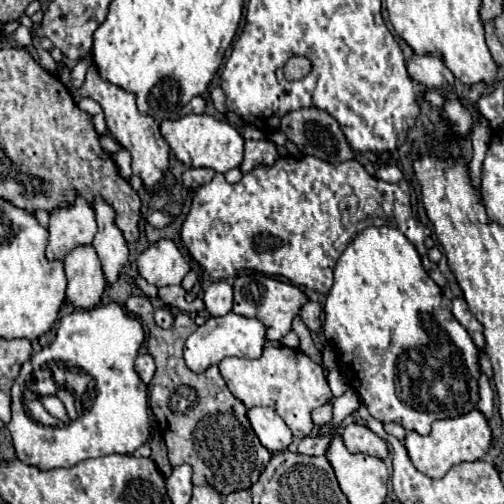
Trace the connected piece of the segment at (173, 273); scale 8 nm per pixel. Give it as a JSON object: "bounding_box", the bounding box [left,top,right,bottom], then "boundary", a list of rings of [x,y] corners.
{"bounding_box":[136,239,190,287],"boundary":[[[160,239],[158,243],[144,249],[138,255],[136,265],[140,277],[144,277],[150,285],[156,287],[180,285],[184,275],[190,271],[188,261],[170,239]]]}

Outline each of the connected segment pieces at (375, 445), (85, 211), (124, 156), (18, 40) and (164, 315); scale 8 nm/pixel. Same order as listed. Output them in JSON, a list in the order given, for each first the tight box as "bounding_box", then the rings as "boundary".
[{"bounding_box":[340,423,388,459],"boundary":[[[350,423],[342,429],[340,437],[350,453],[366,453],[366,455],[372,455],[378,459],[386,459],[386,455],[388,455],[386,443],[374,431],[370,431],[366,425]]]},{"bounding_box":[48,197,96,261],"boundary":[[[76,197],[76,201],[66,209],[52,211],[48,233],[48,261],[64,261],[64,257],[72,249],[80,245],[92,245],[92,239],[96,235],[96,217],[92,207],[82,197]]]},{"bounding_box":[112,148,132,181],"boundary":[[[122,148],[120,151],[112,155],[114,162],[116,163],[119,173],[126,181],[129,181],[132,176],[132,168],[131,168],[131,156],[126,151],[126,149]]]},{"bounding_box":[10,25,32,47],"boundary":[[[22,25],[22,27],[18,27],[18,31],[10,37],[10,41],[12,41],[14,45],[18,45],[18,47],[30,47],[30,45],[32,45],[32,35],[30,35],[30,31]]]},{"bounding_box":[154,308,174,329],"boundary":[[[159,308],[156,310],[154,319],[156,321],[156,324],[163,329],[170,328],[174,323],[174,316],[172,312],[164,308]]]}]

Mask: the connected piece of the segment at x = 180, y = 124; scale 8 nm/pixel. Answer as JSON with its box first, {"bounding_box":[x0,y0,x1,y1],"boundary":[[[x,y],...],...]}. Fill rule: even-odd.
{"bounding_box":[160,115,244,173],"boundary":[[[184,115],[178,119],[166,119],[160,123],[162,137],[170,145],[176,159],[180,159],[186,167],[208,167],[218,173],[226,173],[232,167],[242,163],[244,155],[244,139],[236,129],[232,129],[226,121],[218,121],[210,115]]]}

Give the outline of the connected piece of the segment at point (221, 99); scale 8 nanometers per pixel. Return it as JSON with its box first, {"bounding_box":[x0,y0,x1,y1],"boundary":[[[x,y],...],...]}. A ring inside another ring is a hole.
{"bounding_box":[210,85,228,113],"boundary":[[[216,85],[216,87],[212,87],[212,89],[216,89],[216,91],[210,93],[210,97],[212,97],[212,101],[214,101],[214,107],[216,107],[220,113],[226,113],[228,109],[226,109],[226,97],[224,97],[222,87]]]}

